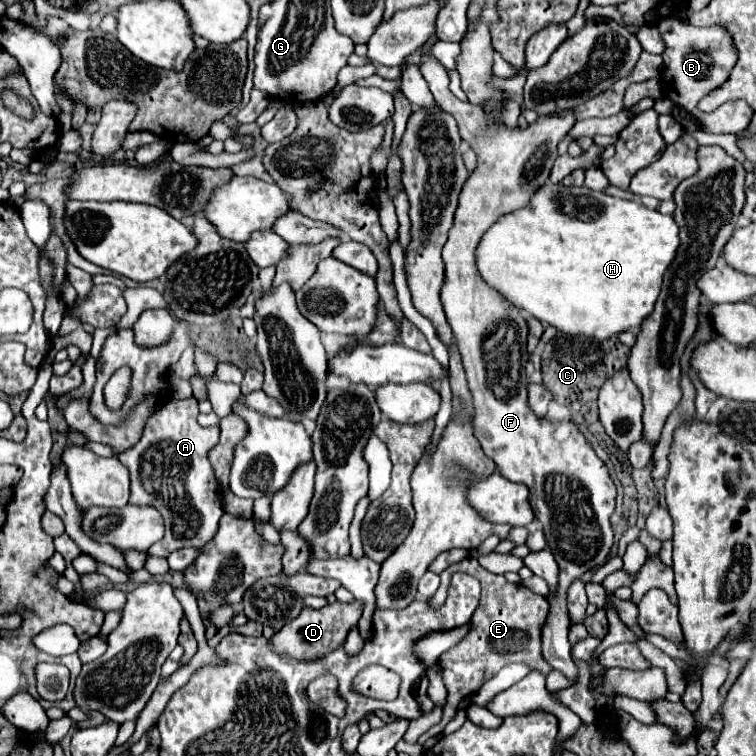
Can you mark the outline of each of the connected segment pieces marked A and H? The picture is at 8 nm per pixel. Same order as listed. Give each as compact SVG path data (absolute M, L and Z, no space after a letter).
M171 399L159 415L155 413L147 421L141 441L117 455L131 475L129 503L151 505L165 519L165 537L147 551L153 557L167 557L187 545L203 547L217 533L217 523L223 515L217 479L207 459L209 449L219 441L219 425L201 427L197 415L195 399Z
M545 183L545 187L541 187L541 191L535 191L529 207L521 207L509 215L503 215L501 219L497 219L497 223L493 223L493 227L489 227L489 231L481 237L481 241L477 245L475 261L477 261L479 275L487 281L487 285L493 287L497 293L505 295L505 301L513 301L517 309L527 311L529 315L537 317L539 321L553 325L561 333L585 335L585 337L595 337L595 339L609 339L613 335L619 335L621 331L637 329L643 323L643 319L647 315L651 315L653 305L659 297L663 273L671 265L677 247L679 247L679 227L673 221L673 215L661 215L653 209L643 207L637 201L609 197L603 191L591 191L585 185L583 187L565 187L565 185L557 187L555 183Z

